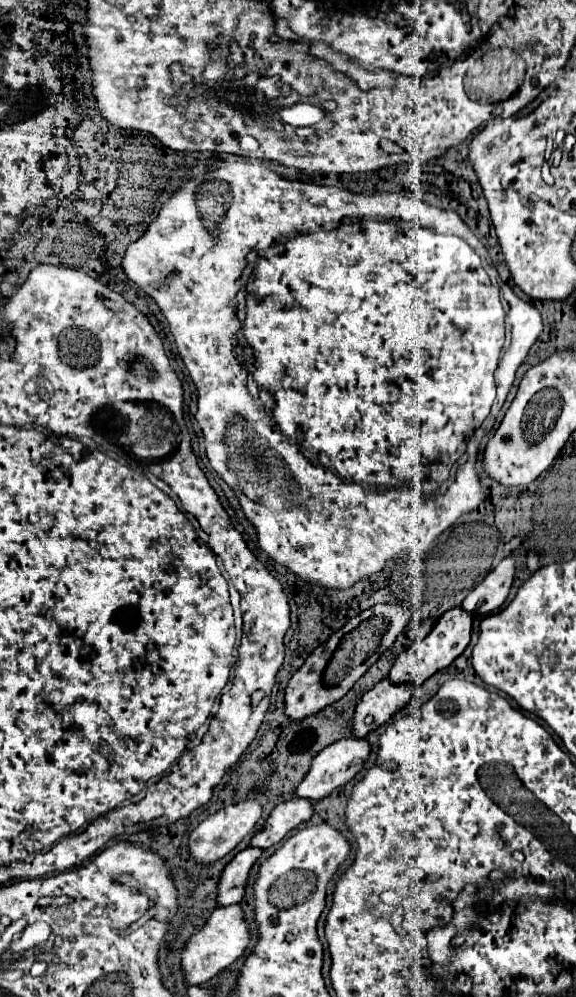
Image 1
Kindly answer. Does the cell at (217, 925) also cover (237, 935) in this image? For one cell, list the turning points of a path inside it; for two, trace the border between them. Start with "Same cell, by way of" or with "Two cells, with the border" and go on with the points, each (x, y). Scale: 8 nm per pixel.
Same cell, by way of (227, 928)

